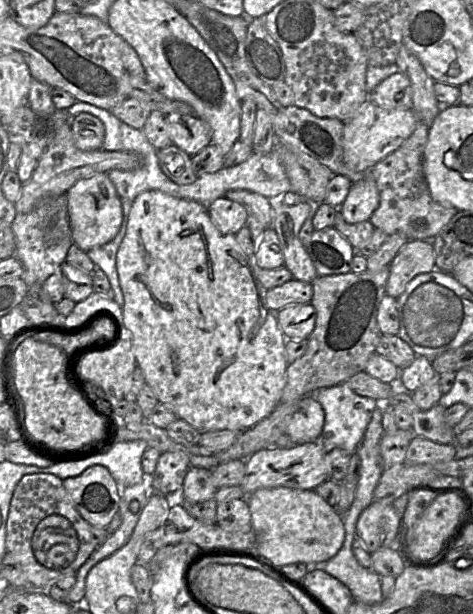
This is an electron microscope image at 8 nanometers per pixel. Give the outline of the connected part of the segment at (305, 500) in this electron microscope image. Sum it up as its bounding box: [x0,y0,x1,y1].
[247,488,345,565]

